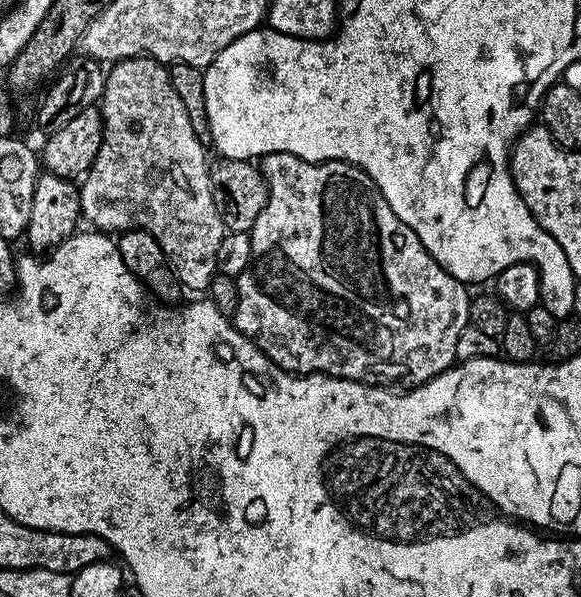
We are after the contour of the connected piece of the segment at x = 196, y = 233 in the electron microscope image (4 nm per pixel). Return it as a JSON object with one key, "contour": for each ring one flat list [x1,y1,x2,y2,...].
{"contour":[[140,57,126,58,122,62,115,62,109,67,106,74,106,87,100,99,102,111,102,143,100,152,96,152,96,160,86,171,80,182,80,193,82,195,81,217,91,222,93,229,98,232,125,232,132,229,147,230,160,244,167,262,170,263,174,273,178,275,178,281,182,283,187,291,202,290,209,287,210,281,214,279,218,265,216,264,216,248,220,248,220,240,228,233,226,223,222,221,222,215,216,208,216,200,212,192,212,166,206,163,206,149,202,141,192,132,192,120,188,120,188,112,184,112,184,104,180,96,176,96,176,88,172,88,169,69,163,63,157,62,155,58]]}

